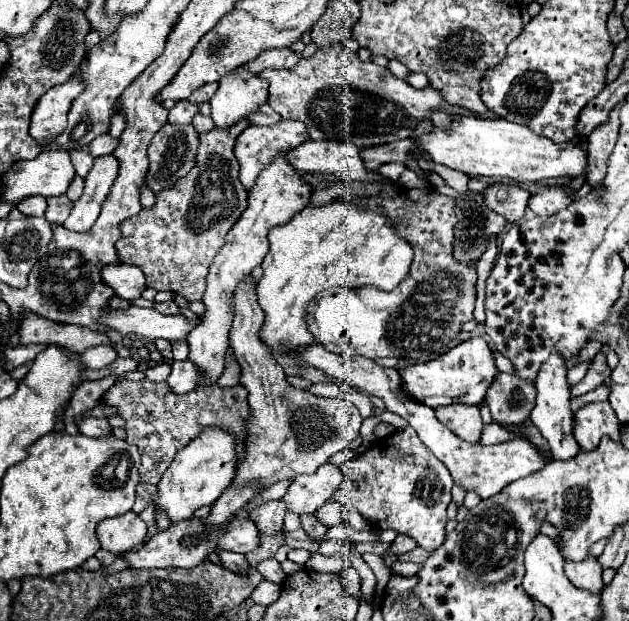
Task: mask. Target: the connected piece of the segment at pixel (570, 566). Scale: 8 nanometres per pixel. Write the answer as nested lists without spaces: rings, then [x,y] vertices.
[[[588,557],[586,561],[580,561],[580,563],[566,561],[566,575],[576,587],[586,589],[590,593],[602,593],[604,589],[602,567],[598,565],[596,557]]]

